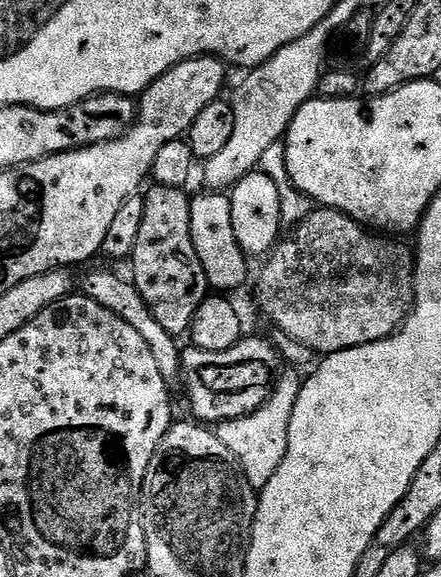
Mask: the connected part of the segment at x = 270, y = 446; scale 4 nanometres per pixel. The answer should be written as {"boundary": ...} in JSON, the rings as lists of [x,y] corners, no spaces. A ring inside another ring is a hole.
{"boundary":[[[289,370],[283,371],[264,406],[244,418],[226,420],[217,425],[216,434],[220,442],[224,442],[224,446],[228,446],[230,453],[238,459],[243,474],[256,490],[268,486],[268,478],[272,478],[272,474],[280,470],[280,462],[284,462],[284,454],[288,450],[288,426],[292,410],[296,406],[296,398],[300,398],[302,382],[301,375],[297,376]]]}

